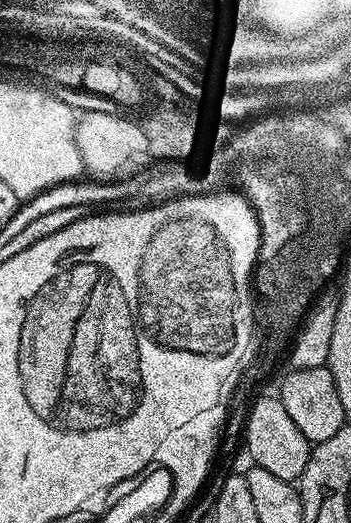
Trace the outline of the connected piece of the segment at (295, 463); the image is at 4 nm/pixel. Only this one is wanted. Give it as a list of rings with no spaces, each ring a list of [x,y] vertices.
[[[266,394],[263,398],[255,397],[249,403],[249,414],[244,431],[244,450],[250,453],[250,462],[255,466],[272,472],[272,476],[280,476],[280,480],[297,483],[302,477],[304,468],[310,459],[312,443],[292,424],[292,416],[288,416],[281,397]]]

